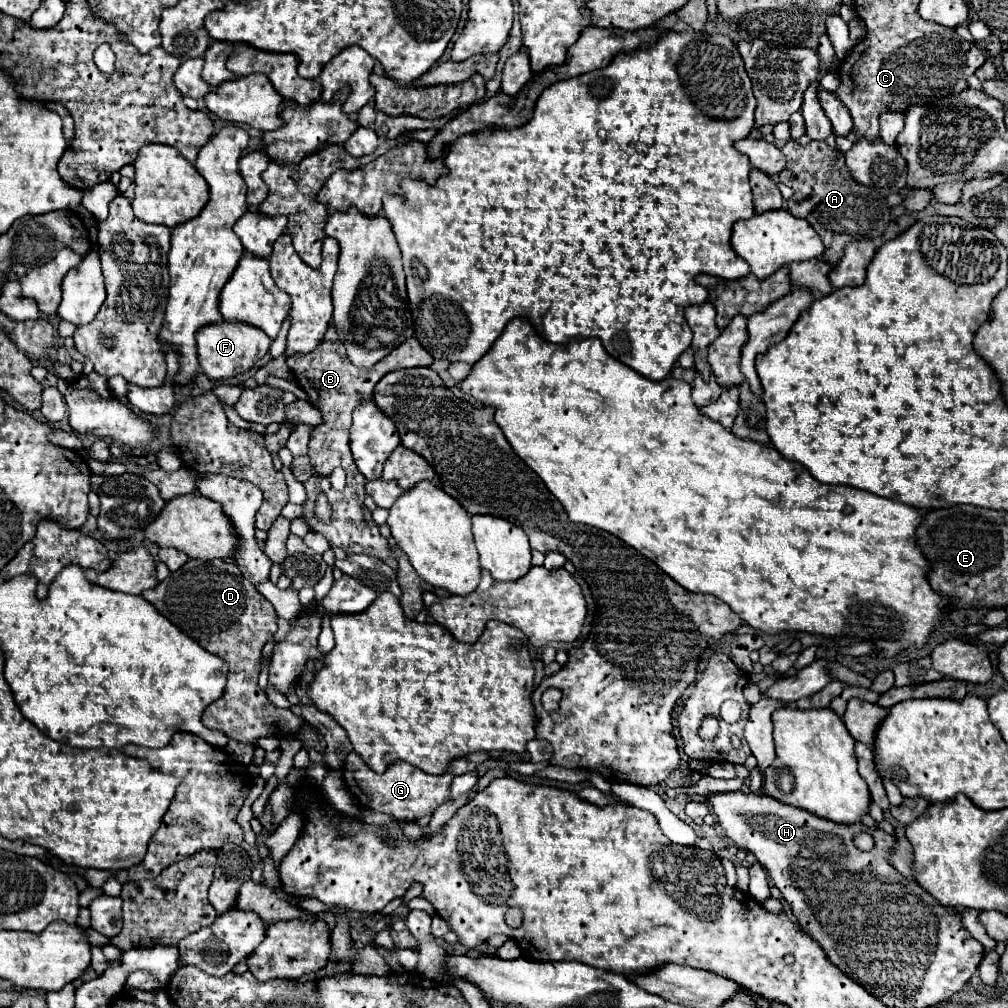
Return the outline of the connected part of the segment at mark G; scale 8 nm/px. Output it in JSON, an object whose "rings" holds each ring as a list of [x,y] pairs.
{"rings":[[[351,752],[343,766],[343,780],[345,780],[345,786],[349,788],[349,792],[357,798],[357,802],[363,808],[385,812],[403,822],[403,820],[419,820],[423,816],[431,816],[435,808],[439,808],[443,802],[449,800],[449,784],[453,780],[453,776],[465,774],[471,770],[473,770],[473,764],[461,760],[461,762],[449,764],[449,768],[443,774],[431,776],[419,768],[413,768],[411,764],[407,764],[403,760],[395,760],[393,764],[387,766],[387,770],[383,774],[377,774],[361,760],[359,754]]]}

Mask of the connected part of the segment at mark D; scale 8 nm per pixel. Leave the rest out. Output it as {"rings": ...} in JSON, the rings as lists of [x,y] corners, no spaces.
{"rings":[[[193,558],[141,596],[207,652],[221,656],[227,662],[229,674],[225,692],[203,712],[203,724],[207,728],[225,732],[227,738],[237,742],[251,744],[257,744],[263,736],[287,738],[303,728],[305,722],[301,716],[273,706],[257,684],[261,650],[277,630],[277,614],[271,602],[255,590],[255,584],[251,584],[233,562]]]}

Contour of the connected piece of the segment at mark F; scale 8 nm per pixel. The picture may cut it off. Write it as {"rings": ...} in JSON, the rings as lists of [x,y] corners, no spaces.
{"rings":[[[221,320],[215,324],[205,324],[205,328],[199,328],[197,332],[199,366],[211,380],[231,378],[249,370],[259,358],[267,354],[269,346],[271,346],[271,338],[265,332],[259,332],[259,328],[251,328],[239,322]]]}

